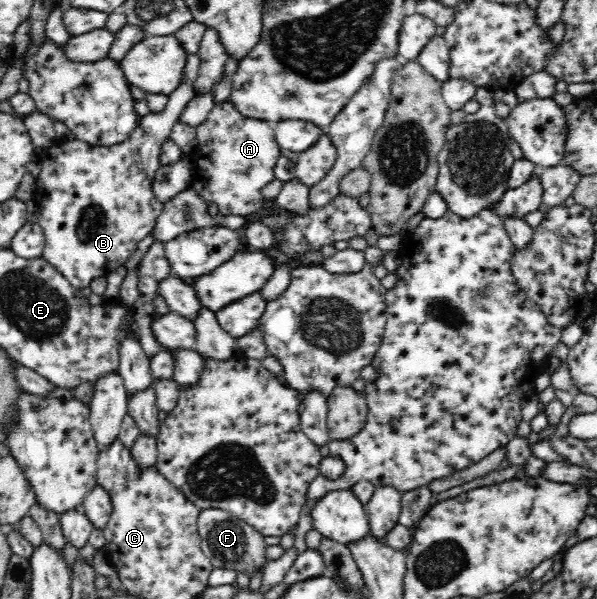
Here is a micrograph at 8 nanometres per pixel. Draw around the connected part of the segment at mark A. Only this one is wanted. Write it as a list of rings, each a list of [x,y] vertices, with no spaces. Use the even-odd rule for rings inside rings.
[[[229,101],[214,105],[206,122],[195,128],[197,146],[187,190],[195,192],[206,205],[215,204],[220,215],[249,219],[249,215],[260,212],[267,201],[262,197],[262,188],[275,179],[274,168],[282,156],[272,125],[244,118]]]

